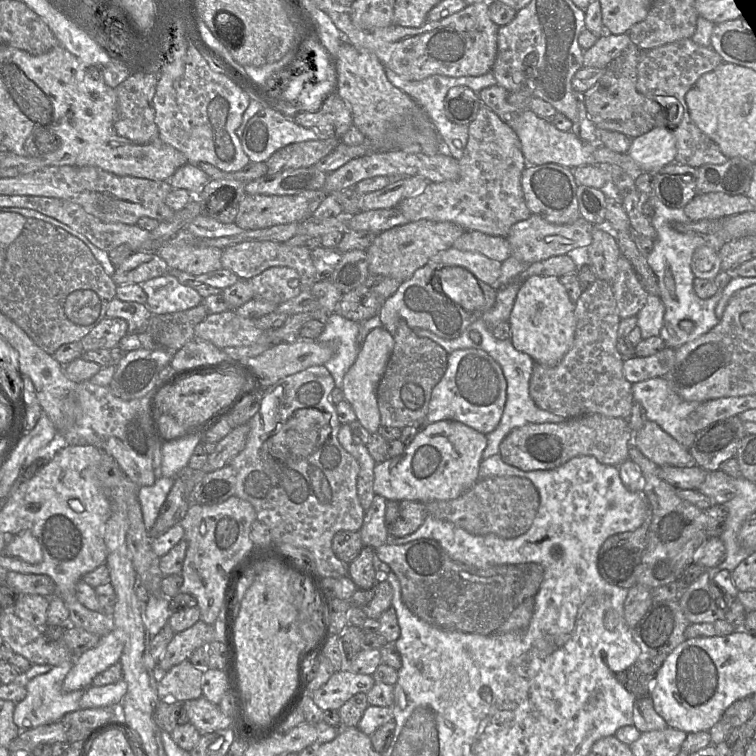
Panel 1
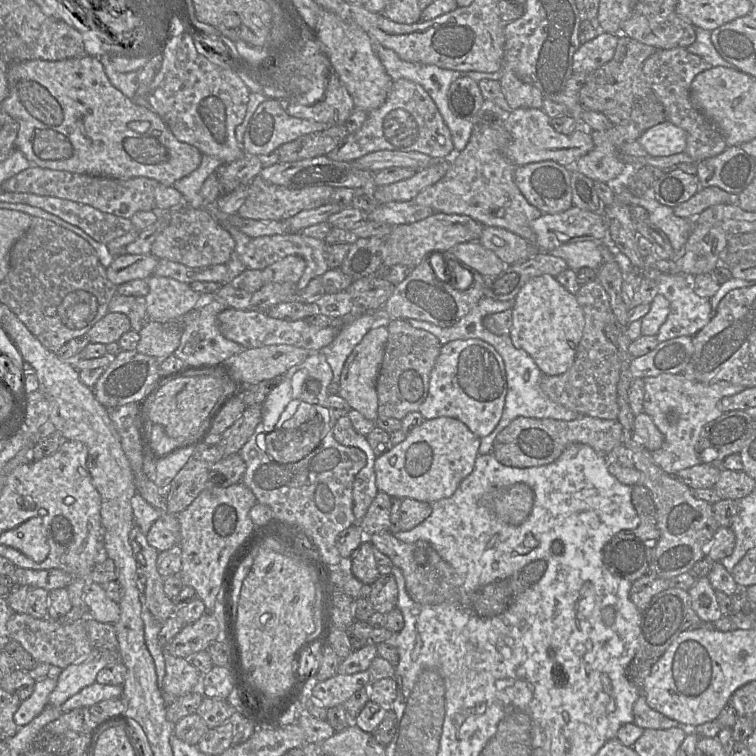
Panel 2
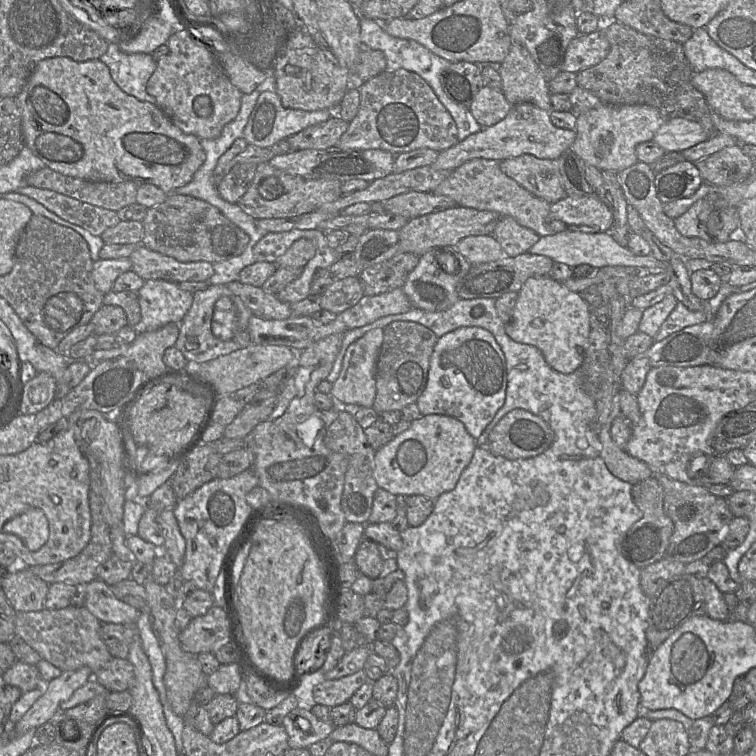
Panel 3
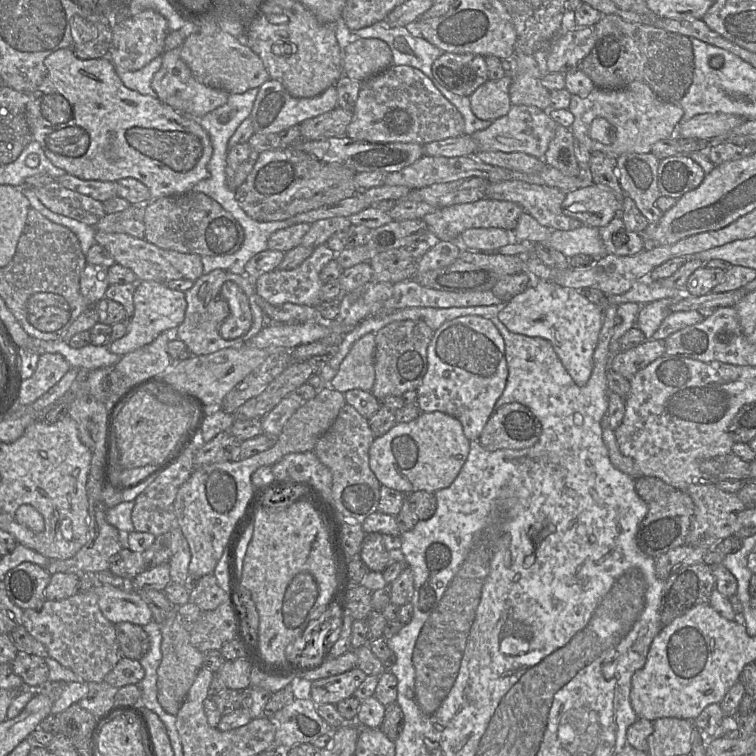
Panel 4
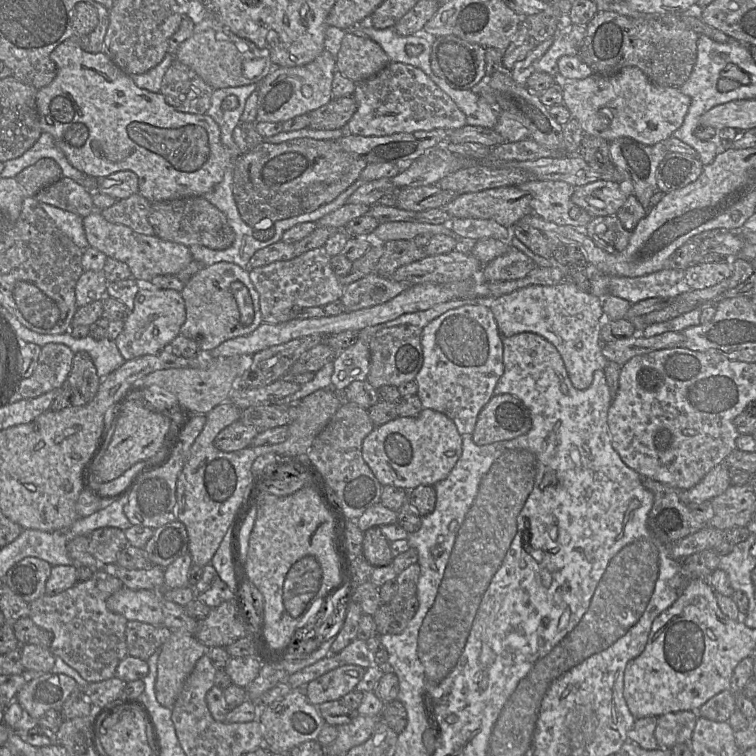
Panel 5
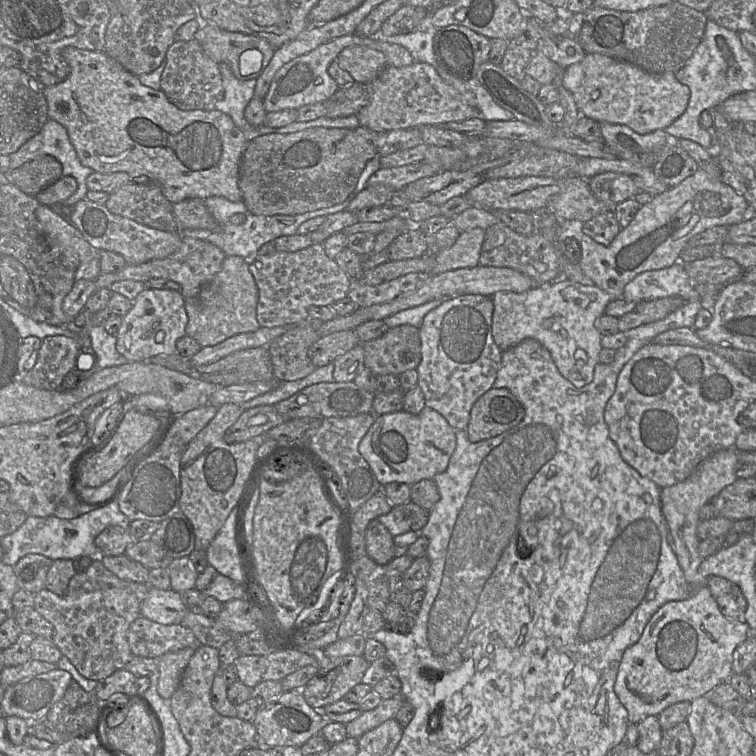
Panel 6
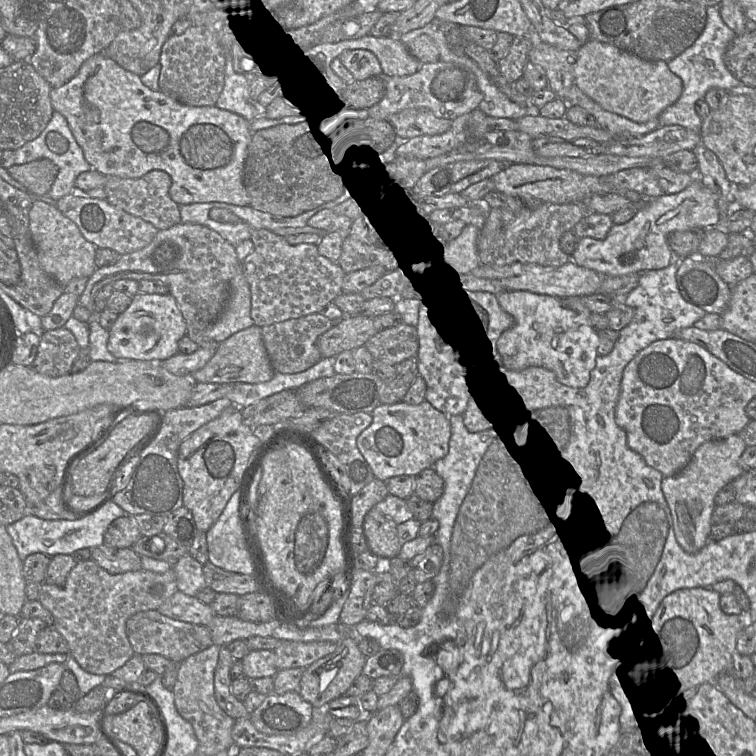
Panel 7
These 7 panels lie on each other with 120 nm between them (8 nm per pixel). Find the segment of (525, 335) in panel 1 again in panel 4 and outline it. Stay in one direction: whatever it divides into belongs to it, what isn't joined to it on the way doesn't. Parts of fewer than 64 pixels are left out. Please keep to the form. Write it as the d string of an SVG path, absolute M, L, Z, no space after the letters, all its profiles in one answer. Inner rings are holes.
M550 281L534 282L501 306L499 320L513 333L547 339L575 383L584 386L590 379L593 354L602 328L604 312L581 291Z

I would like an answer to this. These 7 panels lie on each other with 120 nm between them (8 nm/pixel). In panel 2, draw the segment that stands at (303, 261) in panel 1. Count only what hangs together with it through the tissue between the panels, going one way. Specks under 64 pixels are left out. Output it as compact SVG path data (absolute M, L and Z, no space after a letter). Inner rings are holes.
M301 233L271 235L252 238L241 261L246 269L263 271L269 265L290 255L302 257L306 268L296 284L298 291L304 290L309 282L329 269L325 258L324 240Z

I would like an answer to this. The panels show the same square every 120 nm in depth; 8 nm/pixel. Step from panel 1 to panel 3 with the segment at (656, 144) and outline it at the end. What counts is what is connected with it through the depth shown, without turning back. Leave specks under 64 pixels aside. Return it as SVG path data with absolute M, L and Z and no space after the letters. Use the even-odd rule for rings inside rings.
M668 117L656 131L653 141L666 152L681 152L707 138L701 124L682 117Z

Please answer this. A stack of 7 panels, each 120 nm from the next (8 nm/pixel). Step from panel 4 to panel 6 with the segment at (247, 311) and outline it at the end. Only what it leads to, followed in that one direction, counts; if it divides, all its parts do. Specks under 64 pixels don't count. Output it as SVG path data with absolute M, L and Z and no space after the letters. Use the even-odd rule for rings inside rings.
M227 256L213 279L196 296L185 299L188 315L186 334L201 347L207 347L217 345L234 335L258 330L258 296L259 290L246 260L240 256Z

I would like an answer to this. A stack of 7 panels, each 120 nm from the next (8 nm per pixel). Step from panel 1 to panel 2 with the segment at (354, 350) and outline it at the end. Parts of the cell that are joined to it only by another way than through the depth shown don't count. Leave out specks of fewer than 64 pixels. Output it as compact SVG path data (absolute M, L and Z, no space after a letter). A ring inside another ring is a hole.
M364 313L358 316L347 316L340 319L342 325L338 328L338 334L328 346L321 351L325 354L336 384L340 383L340 376L344 364L363 337L374 327L388 325L390 319L381 316L380 313Z

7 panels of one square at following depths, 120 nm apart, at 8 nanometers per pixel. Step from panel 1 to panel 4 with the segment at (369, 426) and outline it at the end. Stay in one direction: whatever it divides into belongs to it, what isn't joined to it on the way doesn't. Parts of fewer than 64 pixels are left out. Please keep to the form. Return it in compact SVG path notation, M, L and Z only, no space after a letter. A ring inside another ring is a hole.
M374 333L357 340L329 383L330 387L343 394L353 389L372 391L375 382L375 350Z

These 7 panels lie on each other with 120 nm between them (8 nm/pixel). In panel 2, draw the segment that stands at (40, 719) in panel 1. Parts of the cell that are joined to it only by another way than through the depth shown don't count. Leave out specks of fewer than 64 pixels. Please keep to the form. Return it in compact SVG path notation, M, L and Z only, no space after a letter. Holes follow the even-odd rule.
M51 667L47 676L35 682L32 694L23 700L14 714L14 722L22 727L31 722L48 705L48 697L57 684L57 677L62 669Z

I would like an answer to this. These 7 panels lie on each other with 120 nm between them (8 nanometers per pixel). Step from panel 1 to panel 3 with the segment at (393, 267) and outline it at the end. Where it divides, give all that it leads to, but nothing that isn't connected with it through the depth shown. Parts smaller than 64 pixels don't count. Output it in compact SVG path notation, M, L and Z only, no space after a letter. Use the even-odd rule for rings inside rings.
M455 206L444 211L433 212L409 220L399 232L400 252L408 252L421 257L427 251L446 246L456 246L468 236L492 235L497 223L503 216L493 211Z

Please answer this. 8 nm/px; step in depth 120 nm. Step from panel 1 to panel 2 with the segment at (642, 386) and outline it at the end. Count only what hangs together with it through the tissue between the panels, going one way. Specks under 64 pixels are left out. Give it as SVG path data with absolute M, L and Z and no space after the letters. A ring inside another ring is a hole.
M663 373L644 378L645 392L643 411L648 414L664 436L660 449L651 452L654 462L669 475L701 463L696 445L703 428L723 414L720 409L722 398L743 391L741 385L728 381L705 384L687 379L682 373Z

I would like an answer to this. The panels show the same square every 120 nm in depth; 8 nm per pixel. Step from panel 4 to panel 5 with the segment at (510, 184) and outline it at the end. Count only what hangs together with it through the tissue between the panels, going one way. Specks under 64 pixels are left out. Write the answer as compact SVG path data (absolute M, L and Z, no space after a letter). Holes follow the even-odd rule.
M529 180L519 186L532 197L532 210L546 221L584 229L592 216L572 202L575 188L562 181Z

